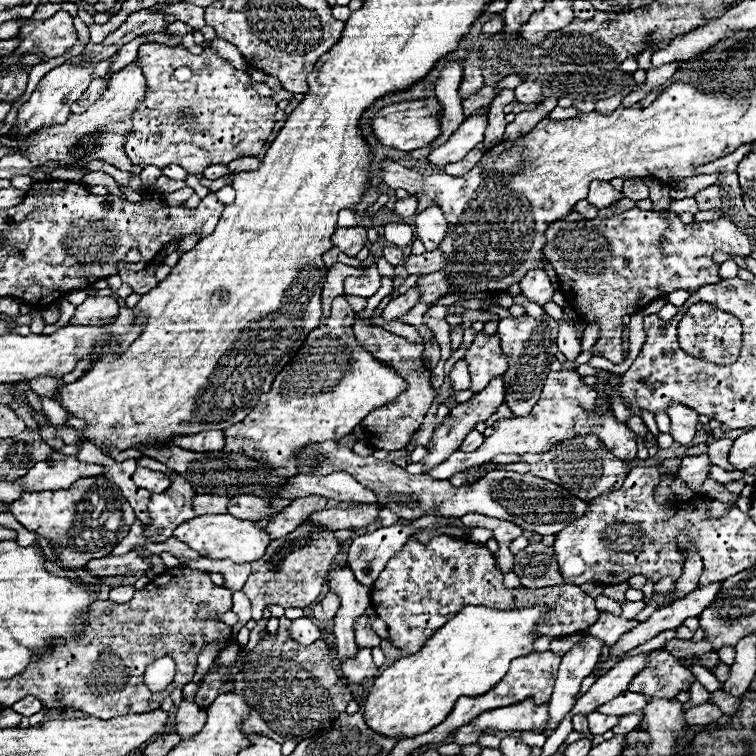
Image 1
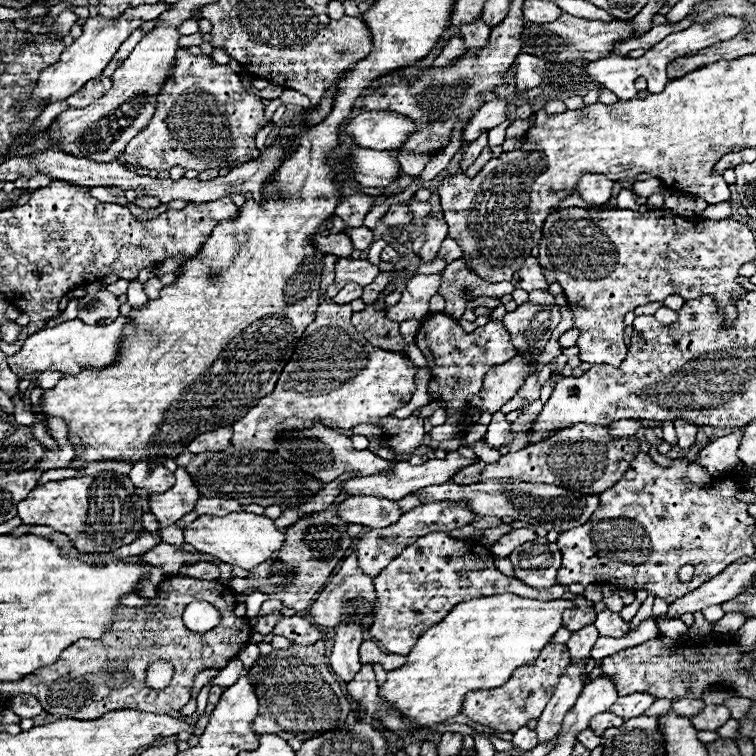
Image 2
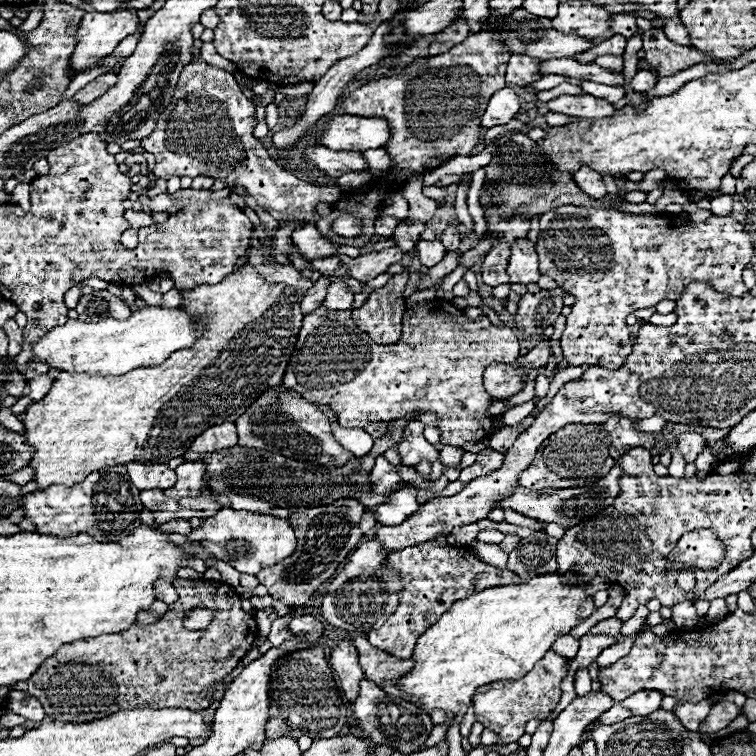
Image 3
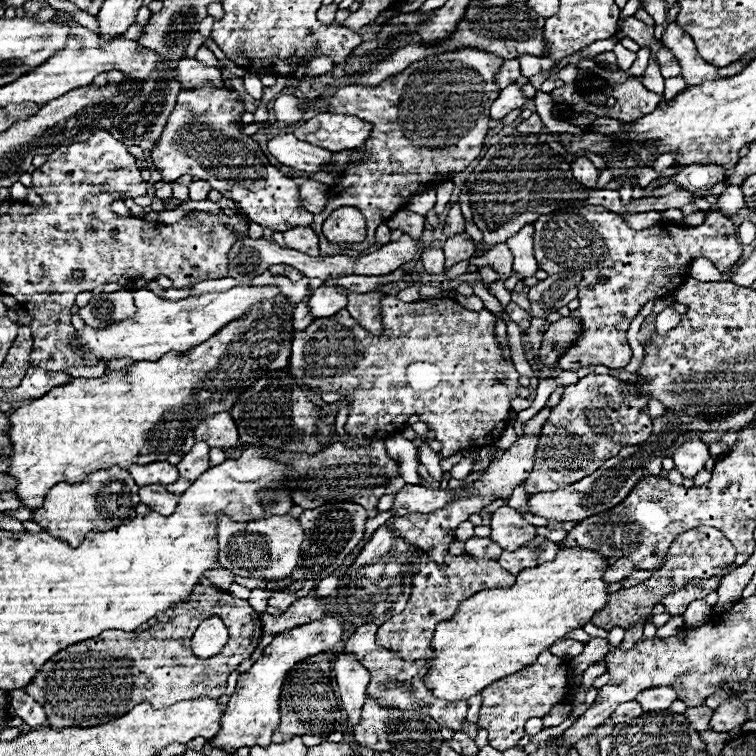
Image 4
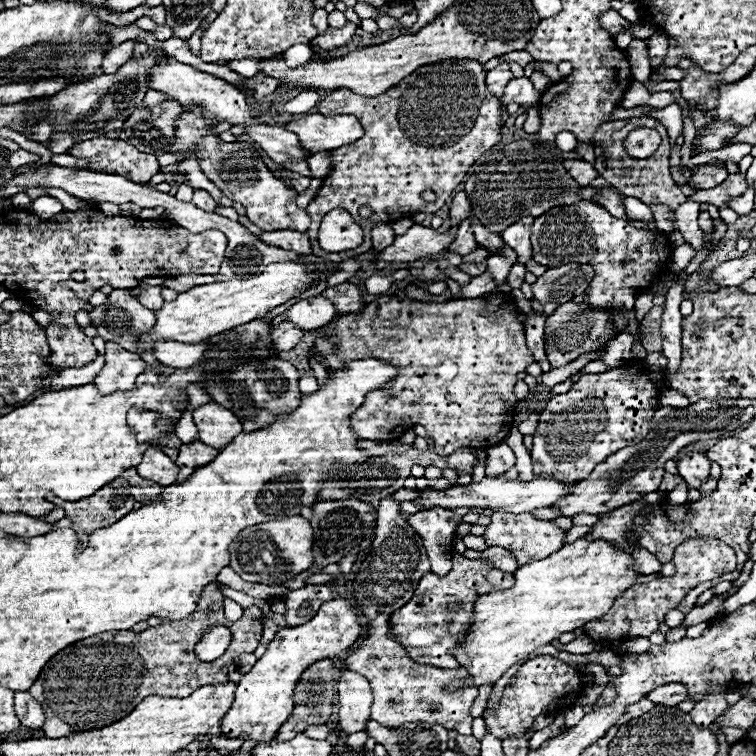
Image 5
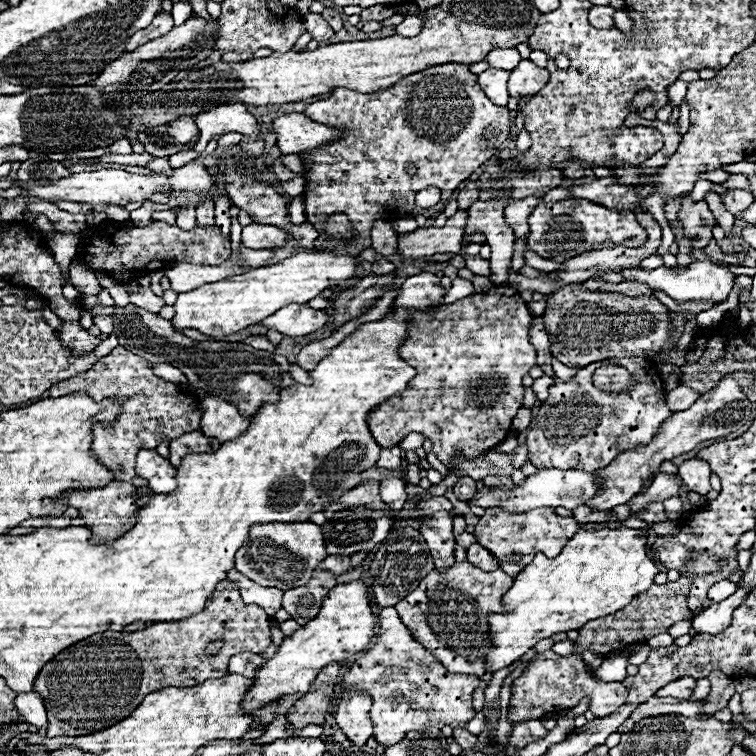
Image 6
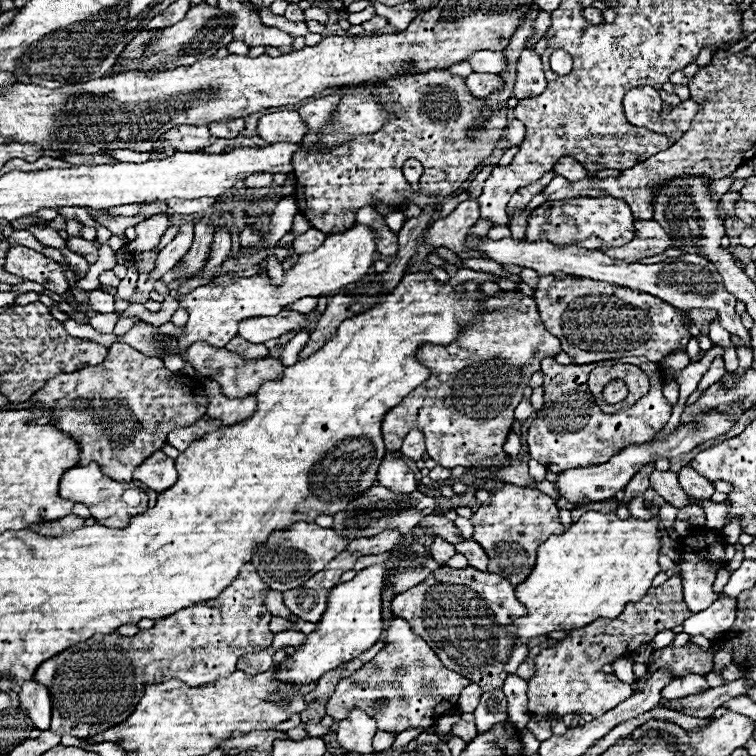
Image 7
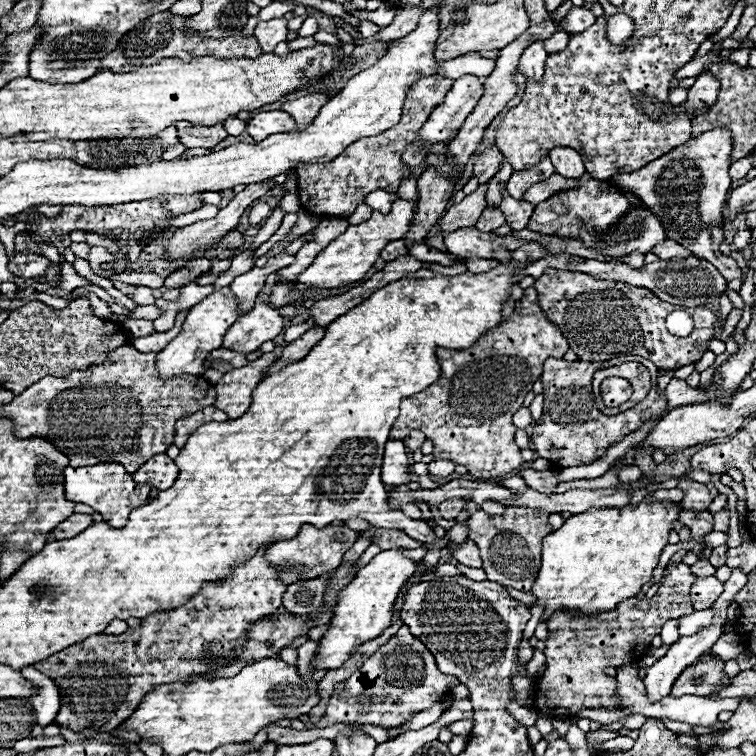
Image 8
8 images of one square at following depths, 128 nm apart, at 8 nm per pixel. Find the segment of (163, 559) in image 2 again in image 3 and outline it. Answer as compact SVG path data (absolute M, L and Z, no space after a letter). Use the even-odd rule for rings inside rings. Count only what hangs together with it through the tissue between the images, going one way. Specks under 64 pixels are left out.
M216 560L216 568L218 568L220 574L222 574L222 582L226 582L226 584L230 584L230 586L238 586L240 574L238 574L236 568L232 568L230 564L226 564L226 562L222 562L222 560Z

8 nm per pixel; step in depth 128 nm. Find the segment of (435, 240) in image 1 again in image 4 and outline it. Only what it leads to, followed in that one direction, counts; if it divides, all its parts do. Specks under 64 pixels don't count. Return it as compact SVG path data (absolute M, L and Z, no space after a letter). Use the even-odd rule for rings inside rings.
M440 248L422 250L422 264L424 264L424 270L430 274L444 272L444 252Z

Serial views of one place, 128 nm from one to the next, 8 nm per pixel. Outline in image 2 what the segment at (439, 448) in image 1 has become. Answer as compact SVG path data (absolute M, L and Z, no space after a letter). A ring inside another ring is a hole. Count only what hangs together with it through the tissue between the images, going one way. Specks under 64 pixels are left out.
M516 356L510 362L490 366L490 370L484 376L482 386L482 408L480 412L498 412L508 400L512 400L518 392L518 388L524 384L524 380L532 372L532 358L530 356Z

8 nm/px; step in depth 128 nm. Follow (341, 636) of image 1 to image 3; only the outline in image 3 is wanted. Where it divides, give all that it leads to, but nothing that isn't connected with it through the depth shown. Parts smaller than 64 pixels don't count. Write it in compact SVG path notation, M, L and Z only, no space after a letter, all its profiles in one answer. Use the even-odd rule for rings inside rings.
M344 640L334 648L334 652L330 656L330 664L336 670L339 685L346 698L350 700L350 704L354 704L354 700L360 694L360 682L366 676L358 664L358 652L350 644L350 640Z

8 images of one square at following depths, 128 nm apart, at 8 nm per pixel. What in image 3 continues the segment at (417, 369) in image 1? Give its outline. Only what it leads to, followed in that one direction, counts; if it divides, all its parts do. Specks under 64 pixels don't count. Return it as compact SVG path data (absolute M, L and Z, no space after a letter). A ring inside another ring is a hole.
M408 270L400 276L392 276L386 286L372 292L372 296L356 310L352 318L356 326L370 334L374 342L396 342L402 330L404 298L402 290L408 282ZM410 422L404 428L404 442L400 444L400 456L404 464L418 464L424 460L428 460L430 464L436 462L438 450L426 442L422 430L424 430L422 422Z

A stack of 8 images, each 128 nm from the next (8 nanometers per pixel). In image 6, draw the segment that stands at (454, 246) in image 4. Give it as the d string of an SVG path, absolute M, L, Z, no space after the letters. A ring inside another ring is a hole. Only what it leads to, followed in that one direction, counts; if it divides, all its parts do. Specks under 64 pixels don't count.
M508 196L486 202L474 202L468 208L470 222L466 226L466 234L470 234L470 230L482 230L482 234L486 234L486 244L490 244L492 248L490 280L498 286L504 286L508 282L508 270L510 270L512 246L514 246L514 232L504 218L506 202Z

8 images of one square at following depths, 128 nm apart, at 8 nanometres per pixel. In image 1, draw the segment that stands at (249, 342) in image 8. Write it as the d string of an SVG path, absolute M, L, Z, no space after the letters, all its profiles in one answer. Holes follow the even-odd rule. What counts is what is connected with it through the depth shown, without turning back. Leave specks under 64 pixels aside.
M372 266L370 274L366 274L366 278L346 278L344 280L344 294L370 298L380 288L380 278L382 276L378 274L376 266Z

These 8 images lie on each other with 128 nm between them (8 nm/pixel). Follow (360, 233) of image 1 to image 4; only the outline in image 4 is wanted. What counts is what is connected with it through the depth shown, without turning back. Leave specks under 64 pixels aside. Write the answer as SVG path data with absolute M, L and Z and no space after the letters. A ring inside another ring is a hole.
M298 226L298 230L286 230L284 242L292 250L302 250L304 254L318 256L318 236L306 226Z

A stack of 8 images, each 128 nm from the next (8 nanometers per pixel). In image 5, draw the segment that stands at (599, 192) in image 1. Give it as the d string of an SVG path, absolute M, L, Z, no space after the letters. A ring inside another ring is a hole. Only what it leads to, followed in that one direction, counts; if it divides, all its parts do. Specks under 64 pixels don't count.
M566 160L564 162L564 168L568 170L568 174L580 184L580 186L588 186L596 176L598 172L594 170L592 164L584 162L584 160Z

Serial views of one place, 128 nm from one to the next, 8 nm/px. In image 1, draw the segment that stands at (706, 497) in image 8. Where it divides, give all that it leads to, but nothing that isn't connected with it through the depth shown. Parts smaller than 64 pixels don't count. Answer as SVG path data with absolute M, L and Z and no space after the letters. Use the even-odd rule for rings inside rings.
M670 406L668 414L672 420L670 434L680 446L688 446L696 434L698 414L694 414L694 410L686 410L686 406Z

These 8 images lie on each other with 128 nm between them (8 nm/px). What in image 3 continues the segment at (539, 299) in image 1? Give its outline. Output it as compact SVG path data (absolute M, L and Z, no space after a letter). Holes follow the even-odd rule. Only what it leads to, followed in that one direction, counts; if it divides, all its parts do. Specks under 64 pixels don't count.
M518 238L512 246L512 256L508 262L510 284L530 284L538 282L538 256L534 244L528 238Z

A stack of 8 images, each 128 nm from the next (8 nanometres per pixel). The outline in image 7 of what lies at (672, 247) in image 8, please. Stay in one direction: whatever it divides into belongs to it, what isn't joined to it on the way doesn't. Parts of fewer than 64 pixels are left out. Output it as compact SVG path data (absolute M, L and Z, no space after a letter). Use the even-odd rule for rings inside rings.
M636 220L636 232L638 236L626 244L626 252L616 252L616 248L602 250L602 252L610 254L610 258L622 258L624 262L636 262L640 258L664 254L672 246L672 240L668 238L668 234L654 220Z

